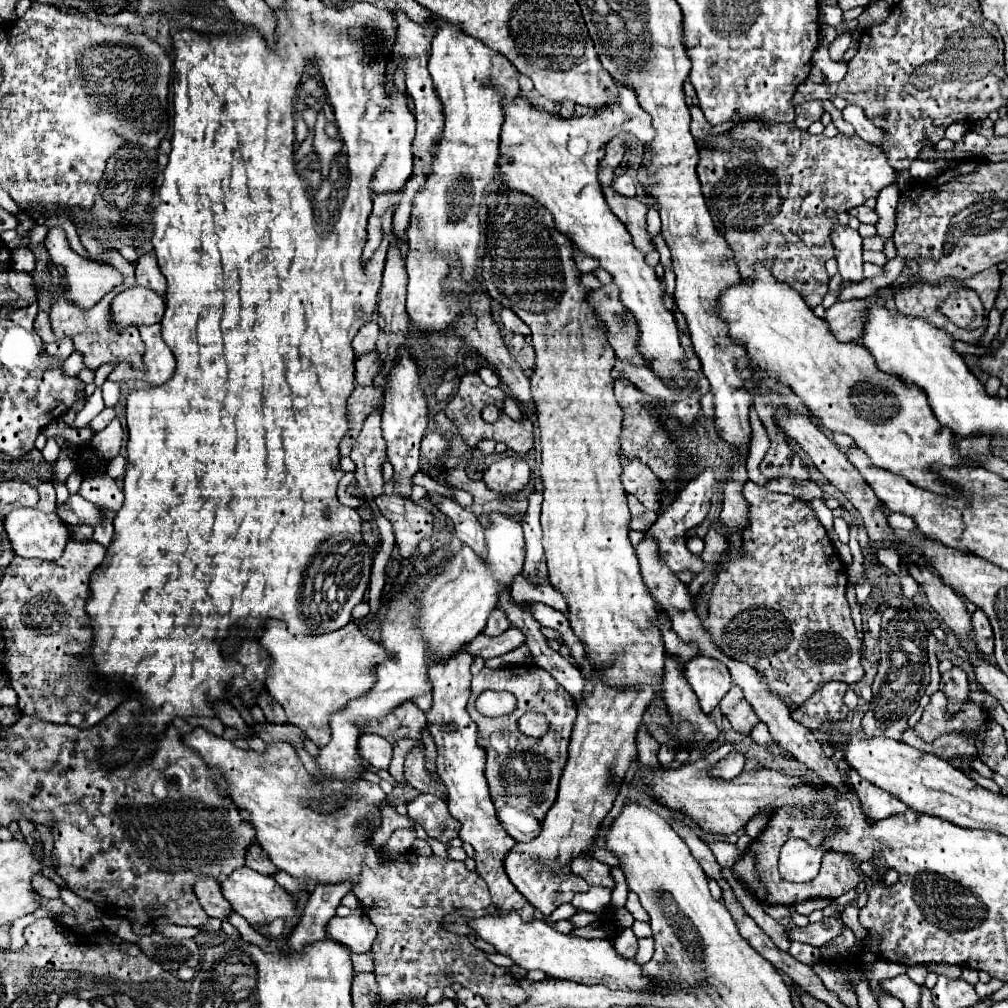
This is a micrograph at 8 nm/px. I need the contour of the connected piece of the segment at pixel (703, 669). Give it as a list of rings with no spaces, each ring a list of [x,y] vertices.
[[[697,655],[685,665],[685,671],[687,681],[691,683],[691,689],[695,691],[703,713],[711,713],[731,687],[727,667],[723,667],[723,663],[711,657]]]

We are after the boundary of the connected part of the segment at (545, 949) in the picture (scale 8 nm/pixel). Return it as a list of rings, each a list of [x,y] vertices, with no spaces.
[[[487,907],[483,917],[467,919],[467,925],[487,943],[491,943],[499,953],[513,959],[515,965],[523,969],[541,969],[553,979],[567,979],[583,985],[607,985],[611,989],[635,989],[649,991],[653,987],[651,979],[645,979],[641,967],[635,959],[623,959],[615,953],[609,939],[581,939],[555,931],[543,919],[523,921],[517,911],[499,911],[499,907]]]

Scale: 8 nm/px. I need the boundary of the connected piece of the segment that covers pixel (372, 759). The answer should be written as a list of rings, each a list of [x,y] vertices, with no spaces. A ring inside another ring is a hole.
[[[363,733],[359,737],[359,753],[367,763],[377,769],[387,769],[393,757],[393,745],[375,733]]]

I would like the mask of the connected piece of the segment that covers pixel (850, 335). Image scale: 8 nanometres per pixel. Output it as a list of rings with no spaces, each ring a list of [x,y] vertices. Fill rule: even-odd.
[[[837,301],[825,311],[823,317],[829,325],[829,331],[837,341],[857,341],[859,337],[859,307],[855,301]]]

